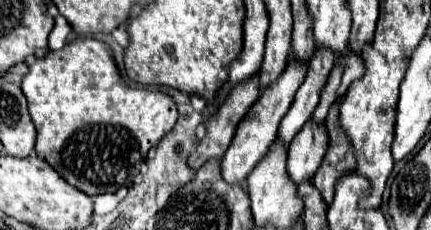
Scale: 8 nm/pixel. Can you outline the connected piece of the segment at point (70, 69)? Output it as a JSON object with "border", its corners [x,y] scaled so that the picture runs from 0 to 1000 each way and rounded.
{"border":[[[176,174],[176,183],[162,183],[153,191],[144,217],[130,217],[130,226],[107,226],[97,252],[84,252],[79,278],[70,287],[70,313],[56,330],[51,348],[51,400],[56,417],[65,426],[65,478],[70,478],[70,504],[84,539],[84,574],[88,574],[88,600],[84,600],[84,670],[93,687],[102,687],[107,704],[116,704],[116,722],[125,722],[125,739],[167,809],[176,809],[181,826],[190,826],[195,843],[204,852],[227,852],[227,843],[241,843],[241,835],[269,835],[274,817],[283,809],[302,809],[306,800],[306,774],[325,748],[329,730],[329,704],[343,670],[343,652],[381,591],[399,565],[399,548],[408,539],[408,513],[413,513],[413,478],[408,478],[408,452],[404,452],[404,426],[385,400],[357,400],[357,391],[334,391],[334,383],[302,383],[274,322],[274,296],[260,261],[260,226],[255,209],[232,183],[232,174]]]}

